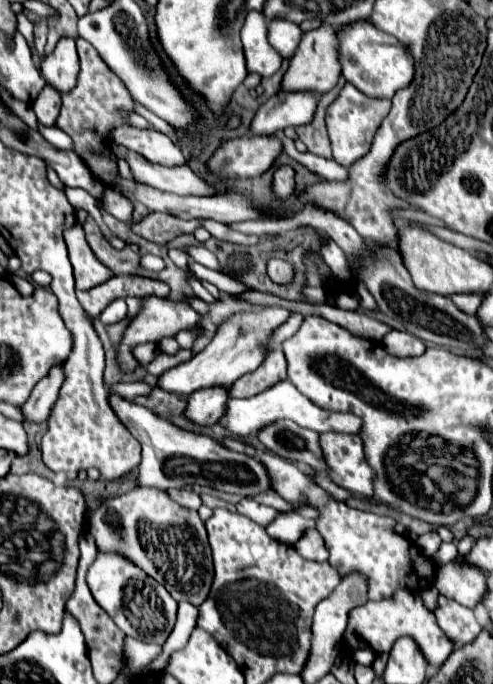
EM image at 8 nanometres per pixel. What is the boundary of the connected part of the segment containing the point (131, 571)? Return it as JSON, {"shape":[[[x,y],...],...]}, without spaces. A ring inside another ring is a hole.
{"shape":[[[98,551],[96,561],[90,565],[86,583],[96,603],[114,619],[114,623],[128,635],[144,643],[164,645],[176,623],[176,601],[170,593],[148,573],[136,567],[128,557],[120,553]]]}

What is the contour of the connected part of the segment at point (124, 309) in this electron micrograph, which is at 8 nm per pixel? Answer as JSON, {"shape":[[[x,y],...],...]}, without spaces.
{"shape":[[[116,299],[102,311],[102,317],[98,317],[104,325],[114,325],[122,321],[128,313],[128,305],[124,299]]]}

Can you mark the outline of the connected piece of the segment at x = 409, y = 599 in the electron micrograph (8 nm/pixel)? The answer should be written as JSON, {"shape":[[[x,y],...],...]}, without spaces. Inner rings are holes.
{"shape":[[[408,589],[396,591],[392,599],[368,601],[366,605],[352,609],[344,637],[346,637],[346,643],[344,643],[346,651],[356,651],[358,647],[366,647],[366,649],[372,649],[374,653],[388,653],[388,649],[394,645],[398,637],[412,637],[422,649],[428,663],[432,665],[442,665],[446,657],[450,655],[450,651],[454,649],[454,643],[438,627],[434,613],[426,609],[422,597]]]}

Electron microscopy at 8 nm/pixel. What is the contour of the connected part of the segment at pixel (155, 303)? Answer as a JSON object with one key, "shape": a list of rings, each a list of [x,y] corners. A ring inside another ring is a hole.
{"shape":[[[146,297],[144,299],[144,307],[140,309],[140,313],[132,319],[132,323],[128,325],[126,333],[124,333],[124,339],[122,343],[116,347],[118,351],[118,361],[122,365],[122,369],[126,371],[132,371],[138,367],[136,359],[132,357],[132,347],[134,345],[140,345],[140,343],[158,343],[162,337],[174,337],[180,329],[190,329],[194,327],[196,323],[200,321],[200,315],[190,307],[190,305],[184,305],[184,303],[172,303],[168,299],[160,299],[160,297]]]}

